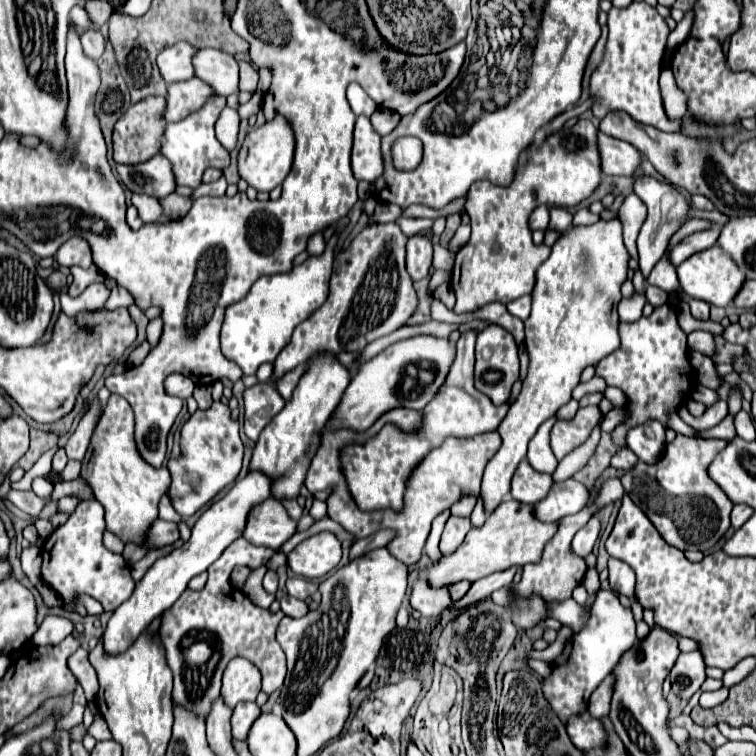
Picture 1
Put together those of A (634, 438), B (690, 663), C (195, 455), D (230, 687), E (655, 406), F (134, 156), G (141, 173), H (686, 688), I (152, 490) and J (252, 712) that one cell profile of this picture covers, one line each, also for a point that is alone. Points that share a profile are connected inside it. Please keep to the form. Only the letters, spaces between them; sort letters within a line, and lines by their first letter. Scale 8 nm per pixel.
A
B H
C
D
E
F
G
I
J

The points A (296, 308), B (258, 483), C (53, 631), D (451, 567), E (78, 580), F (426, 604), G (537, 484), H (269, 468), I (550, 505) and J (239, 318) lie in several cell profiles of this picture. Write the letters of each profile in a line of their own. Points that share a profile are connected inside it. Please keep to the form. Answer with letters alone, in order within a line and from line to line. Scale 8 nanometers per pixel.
A J
B
C
D
E
F
G
H
I

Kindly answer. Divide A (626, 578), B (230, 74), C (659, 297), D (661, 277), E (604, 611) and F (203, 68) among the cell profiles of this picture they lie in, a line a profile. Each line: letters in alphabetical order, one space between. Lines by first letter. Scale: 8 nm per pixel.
A
B F
C
D
E

